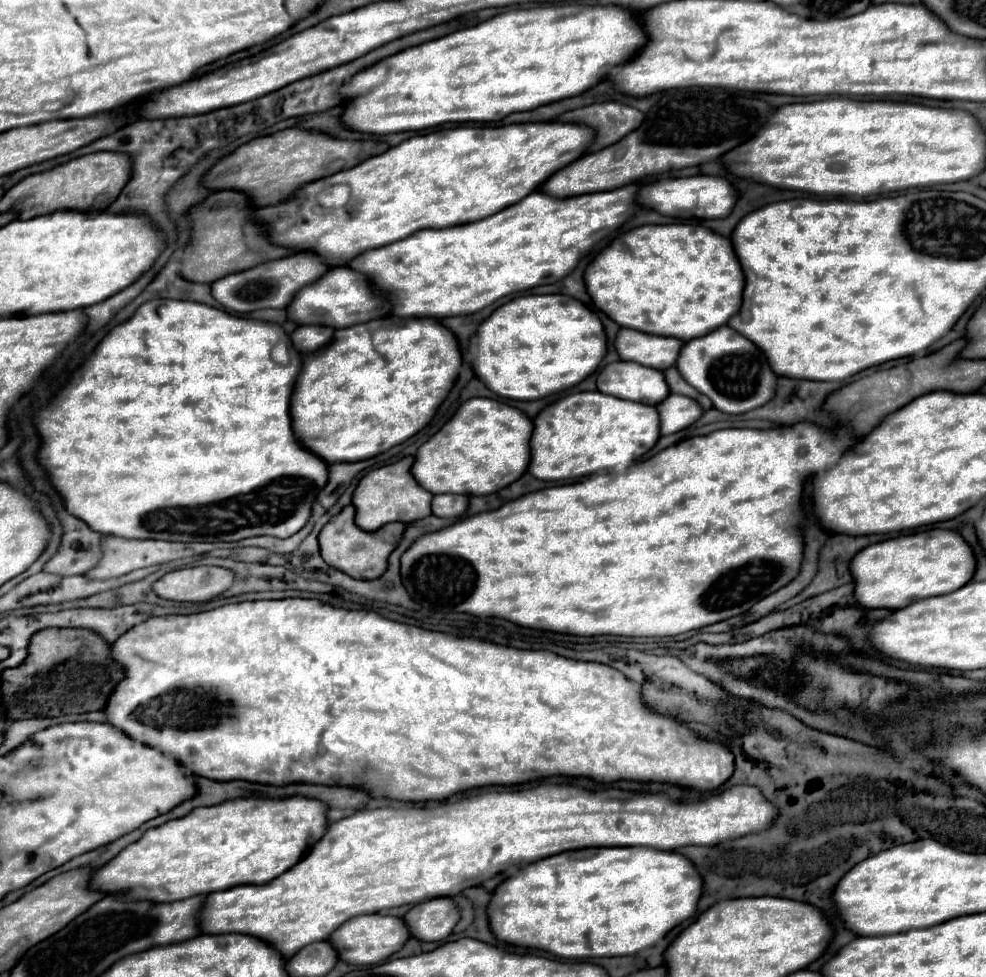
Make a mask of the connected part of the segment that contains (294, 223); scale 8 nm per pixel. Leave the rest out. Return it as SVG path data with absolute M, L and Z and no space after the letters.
M549 121L549 123L511 123L511 125L503 125L503 127L483 127L483 129L481 127L439 129L435 133L427 133L427 135L417 135L417 137L405 139L397 147L391 147L389 151L385 151L381 155L371 157L371 159L355 165L353 169L345 169L345 171L339 171L339 173L335 173L331 177L313 181L313 183L305 185L291 201L283 201L283 203L277 203L277 205L271 205L271 207L259 207L257 209L257 217L261 221L265 221L267 225L271 223L271 229L273 229L271 241L275 245L295 247L297 251L315 251L321 257L325 257L325 261L329 265L339 267L339 265L347 265L349 259L361 255L363 251L369 251L369 249L377 249L377 247L395 243L397 239L405 239L405 237L409 237L411 233L415 233L419 229L443 229L443 227L453 227L453 225L461 225L461 223L479 221L479 219L485 219L485 217L501 211L503 207L509 207L509 205L521 201L529 193L537 191L553 173L557 173L565 165L571 165L579 157L583 157L589 151L589 141L593 141L593 133L589 133L589 129L585 129L585 125L559 123L559 121Z

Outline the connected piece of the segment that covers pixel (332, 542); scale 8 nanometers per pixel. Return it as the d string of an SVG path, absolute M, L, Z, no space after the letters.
M347 505L337 517L333 517L319 535L321 557L335 569L347 573L353 579L377 579L387 571L387 561L393 549L399 545L405 531L405 523L389 523L373 533L367 533L355 525L355 507Z

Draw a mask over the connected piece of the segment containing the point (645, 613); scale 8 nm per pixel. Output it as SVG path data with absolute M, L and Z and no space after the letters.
M795 423L795 425L789 425L789 427L775 427L775 429L721 429L721 431L713 431L709 435L703 435L703 437L691 437L691 439L685 439L673 447L667 447L663 449L661 453L653 455L651 459L647 461L641 461L641 463L635 463L623 471L607 471L607 473L599 473L599 475L593 475L585 481L579 481L579 483L569 483L569 485L561 485L561 487L547 487L547 489L541 489L541 491L535 491L535 493L529 493L529 495L523 495L519 499L513 499L509 503L505 503L503 507L495 509L495 511L489 511L489 513L479 513L479 515L473 515L473 517L467 517L463 521L457 521L453 523L451 527L445 527L441 531L435 531L435 533L427 533L423 537L419 537L401 557L401 579L403 579L403 585L407 589L407 593L423 607L427 609L435 609L435 611L459 611L459 613L469 613L469 615L477 615L477 617L501 617L501 619L507 619L507 621L513 621L517 625L523 625L523 627L533 627L533 629L545 629L545 631L557 631L557 633L571 633L571 635L583 635L583 637L591 637L591 635L627 635L627 637L669 637L669 635L679 635L679 633L687 633L687 631L693 631L693 629L701 629L705 625L713 625L713 623L719 623L719 621L725 621L725 619L731 619L735 615L741 615L741 613L747 613L751 609L753 603L757 603L757 599L763 599L767 597L769 593L785 587L789 581L793 581L797 577L797 573L801 571L801 557L803 557L803 547L805 547L805 541L801 541L801 533L803 533L803 505L801 505L801 497L803 497L803 479L809 479L809 477L817 477L821 471L825 471L829 465L833 465L837 461L837 457L841 457L841 453L845 453L845 449L851 449L853 445L857 445L857 441L861 441L861 437L857 437L855 433L851 433L851 427L849 425L837 425L833 429L823 429L823 427L817 427L817 425L811 425L811 423Z

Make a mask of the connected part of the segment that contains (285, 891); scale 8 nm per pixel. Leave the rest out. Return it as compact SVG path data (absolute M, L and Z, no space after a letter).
M537 785L530 789L521 789L521 791L489 791L489 793L469 795L465 799L457 799L453 803L443 801L435 807L367 809L367 811L359 811L351 817L345 817L337 823L331 823L325 837L295 867L291 867L287 873L279 875L277 879L263 883L263 885L237 885L237 887L219 891L219 893L211 893L205 901L205 909L201 911L201 927L203 927L203 933L213 933L213 935L217 935L217 933L247 933L253 937L261 937L263 941L267 941L269 945L279 949L285 957L293 957L293 953L297 953L297 949L301 949L313 941L329 939L331 933L335 929L339 929L345 921L349 921L351 917L365 915L365 913L379 913L381 909L401 907L401 905L409 905L409 903L421 903L431 897L455 897L469 887L475 887L475 885L489 881L491 877L507 871L509 867L527 865L527 863L533 863L533 861L539 861L539 859L563 853L563 851L585 849L585 847L633 847L633 845L645 845L645 847L653 847L653 849L673 851L673 849L679 849L685 845L719 845L721 841L745 837L749 833L761 833L761 831L769 829L769 825L773 825L773 821L777 821L777 817L779 817L779 813L777 813L775 805L771 801L765 801L765 795L755 785L733 785L733 787L725 789L721 795L705 797L699 801L673 801L671 797L667 797L663 793L627 793L627 791L613 788L587 791L587 789L581 789L575 785Z

